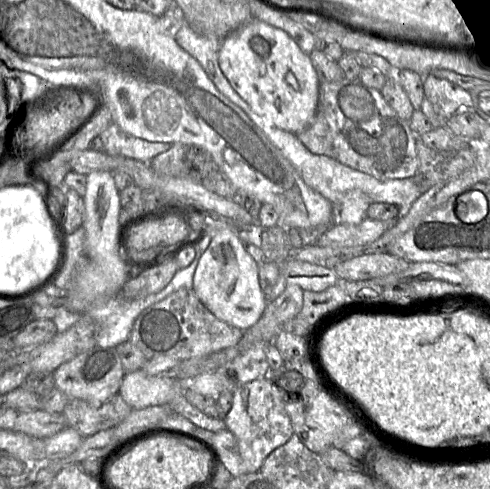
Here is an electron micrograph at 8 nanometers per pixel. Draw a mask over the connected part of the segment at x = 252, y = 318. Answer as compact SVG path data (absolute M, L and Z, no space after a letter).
M220 227L213 233L212 241L201 256L193 277L192 290L203 305L219 320L243 331L254 326L268 305L259 283L259 265L244 249L244 242L237 235L236 227Z

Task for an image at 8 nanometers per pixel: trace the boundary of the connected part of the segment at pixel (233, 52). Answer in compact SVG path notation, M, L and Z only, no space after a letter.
M252 20L239 28L238 30L227 35L222 41L219 51L219 66L231 84L232 88L250 105L251 109L263 117L266 121L271 122L274 126L291 133L298 134L302 131L313 119L316 114L320 82L316 70L312 64L309 54L301 50L298 44L284 30L272 26L260 20Z

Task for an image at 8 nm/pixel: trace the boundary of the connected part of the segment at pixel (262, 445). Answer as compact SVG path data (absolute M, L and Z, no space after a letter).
M268 377L238 386L233 392L232 407L224 420L226 428L237 440L240 455L245 463L245 472L260 471L267 456L284 445L294 434L283 396Z

